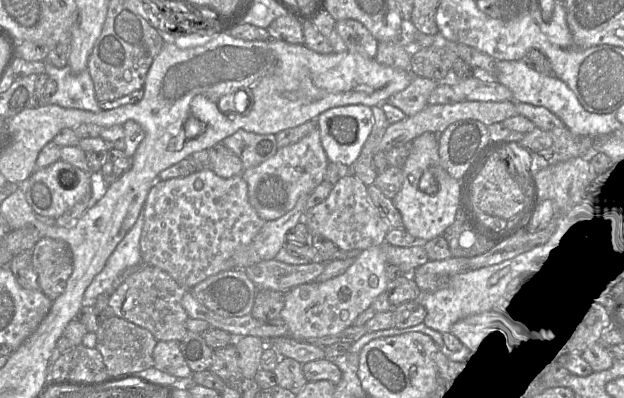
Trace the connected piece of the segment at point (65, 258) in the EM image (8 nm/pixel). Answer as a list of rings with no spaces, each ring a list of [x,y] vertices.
[[[43,237],[31,254],[40,290],[54,301],[63,293],[72,274],[72,253],[65,242]]]

